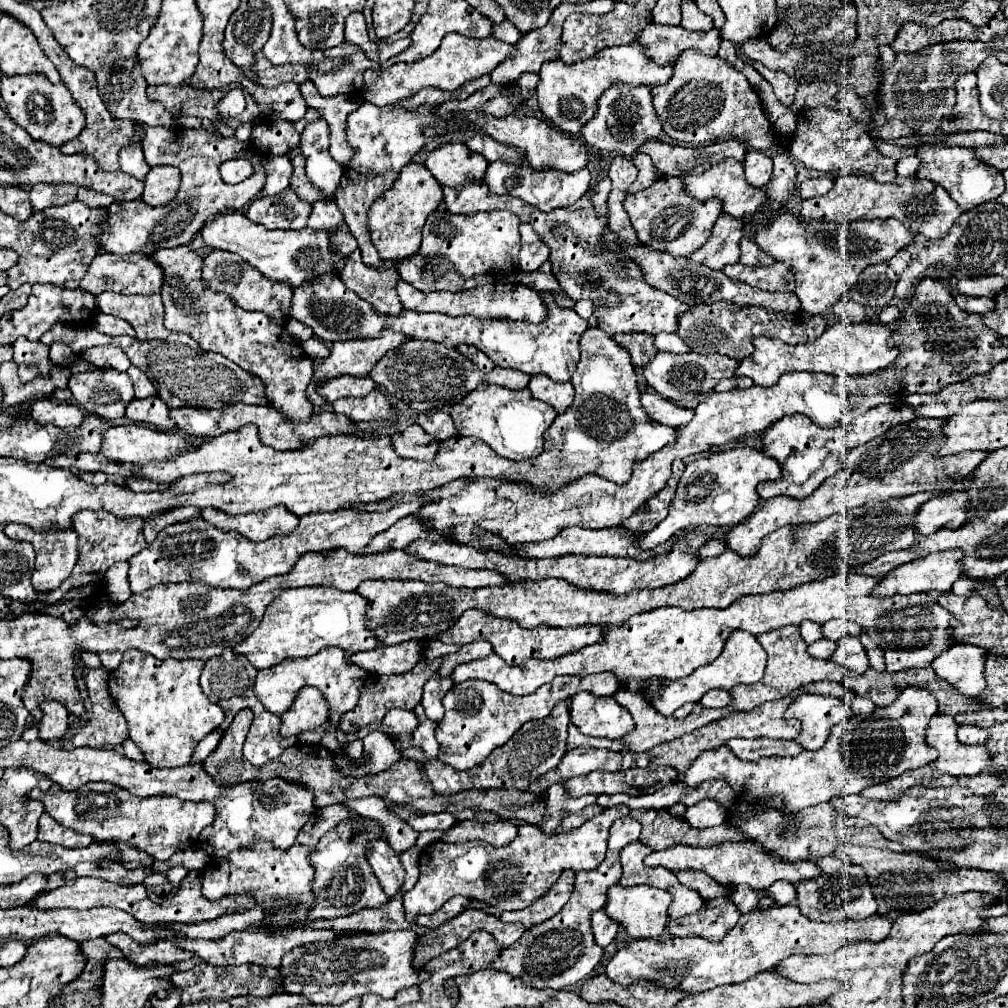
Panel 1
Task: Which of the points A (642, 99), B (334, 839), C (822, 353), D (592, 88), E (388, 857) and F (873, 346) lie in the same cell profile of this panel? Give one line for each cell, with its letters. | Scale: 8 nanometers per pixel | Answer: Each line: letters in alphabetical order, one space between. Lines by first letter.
A
B
C F
D
E

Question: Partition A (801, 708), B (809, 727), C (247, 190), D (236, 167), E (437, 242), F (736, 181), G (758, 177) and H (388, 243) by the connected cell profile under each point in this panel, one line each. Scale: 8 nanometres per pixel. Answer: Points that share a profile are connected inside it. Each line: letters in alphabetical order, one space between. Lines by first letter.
A B
C
D
E
F
G
H

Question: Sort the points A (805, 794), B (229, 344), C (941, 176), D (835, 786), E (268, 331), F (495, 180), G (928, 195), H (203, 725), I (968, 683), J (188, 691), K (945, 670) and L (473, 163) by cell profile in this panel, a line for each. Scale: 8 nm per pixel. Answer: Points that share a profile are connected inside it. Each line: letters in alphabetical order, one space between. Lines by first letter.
A D
B E
C
F
G
H J
I K
L

